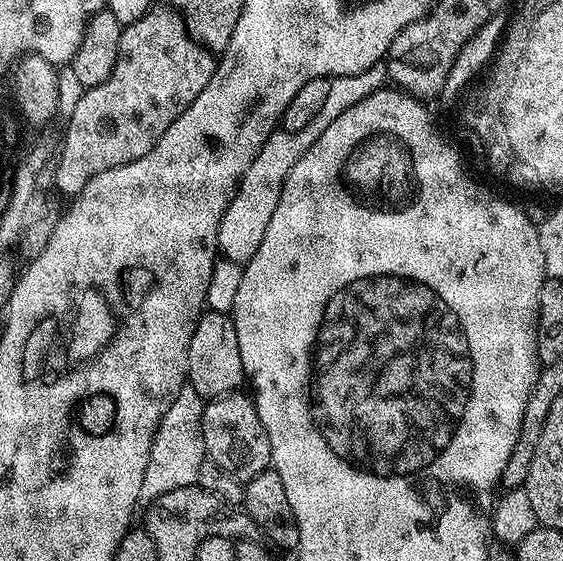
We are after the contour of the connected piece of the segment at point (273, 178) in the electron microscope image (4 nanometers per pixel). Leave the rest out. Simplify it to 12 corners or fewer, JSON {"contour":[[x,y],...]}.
{"contour":[[386,63],[331,80],[321,110],[276,130],[239,180],[217,230],[222,259],[248,264],[289,170],[349,106],[388,83]]}

